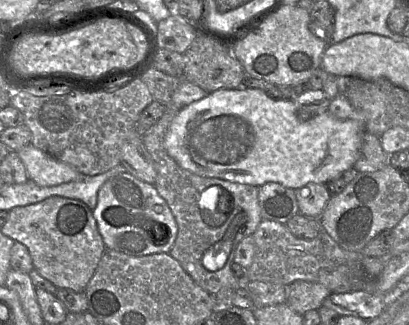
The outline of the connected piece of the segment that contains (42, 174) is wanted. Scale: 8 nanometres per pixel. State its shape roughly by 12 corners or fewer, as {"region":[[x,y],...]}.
{"region":[[32,144],[17,151],[28,179],[55,186],[80,179],[72,165]]}

